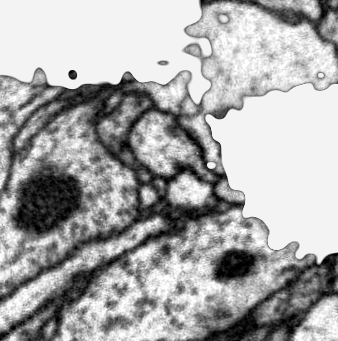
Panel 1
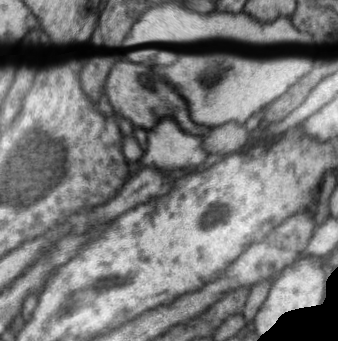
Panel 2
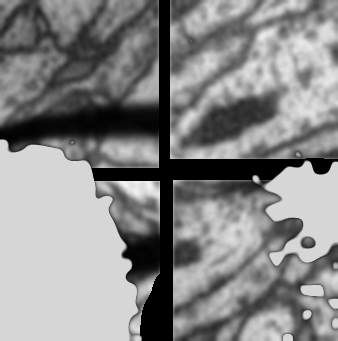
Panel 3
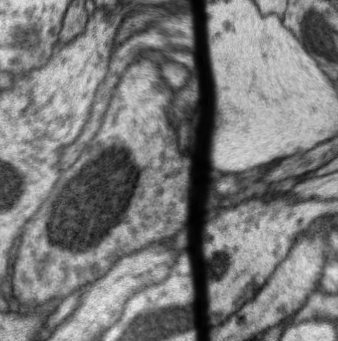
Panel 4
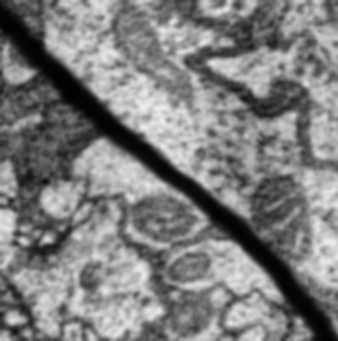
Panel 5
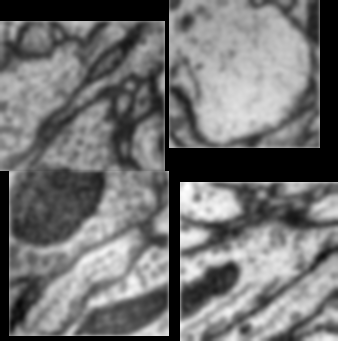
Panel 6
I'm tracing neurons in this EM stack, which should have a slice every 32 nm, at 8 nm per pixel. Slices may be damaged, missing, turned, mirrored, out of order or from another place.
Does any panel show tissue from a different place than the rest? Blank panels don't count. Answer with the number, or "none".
5

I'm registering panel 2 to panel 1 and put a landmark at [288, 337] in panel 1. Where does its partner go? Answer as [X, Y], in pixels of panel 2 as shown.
[265, 297]

